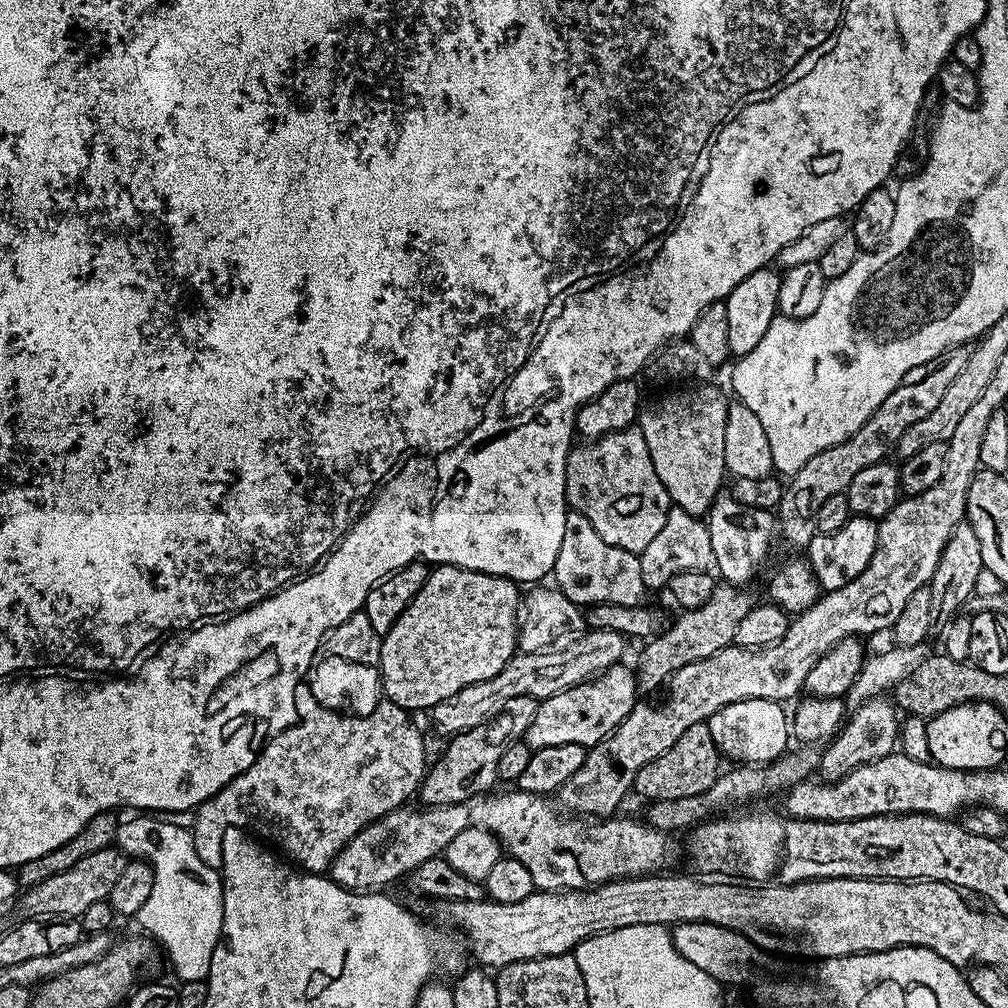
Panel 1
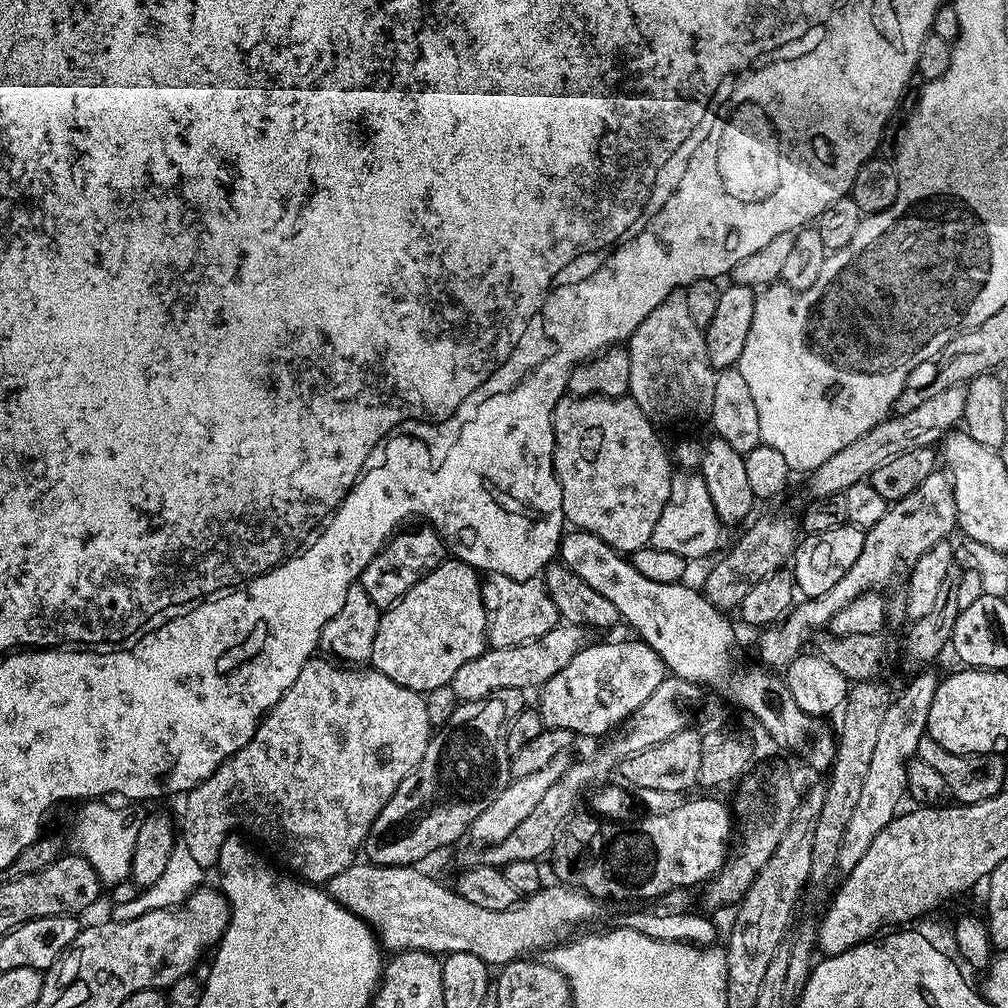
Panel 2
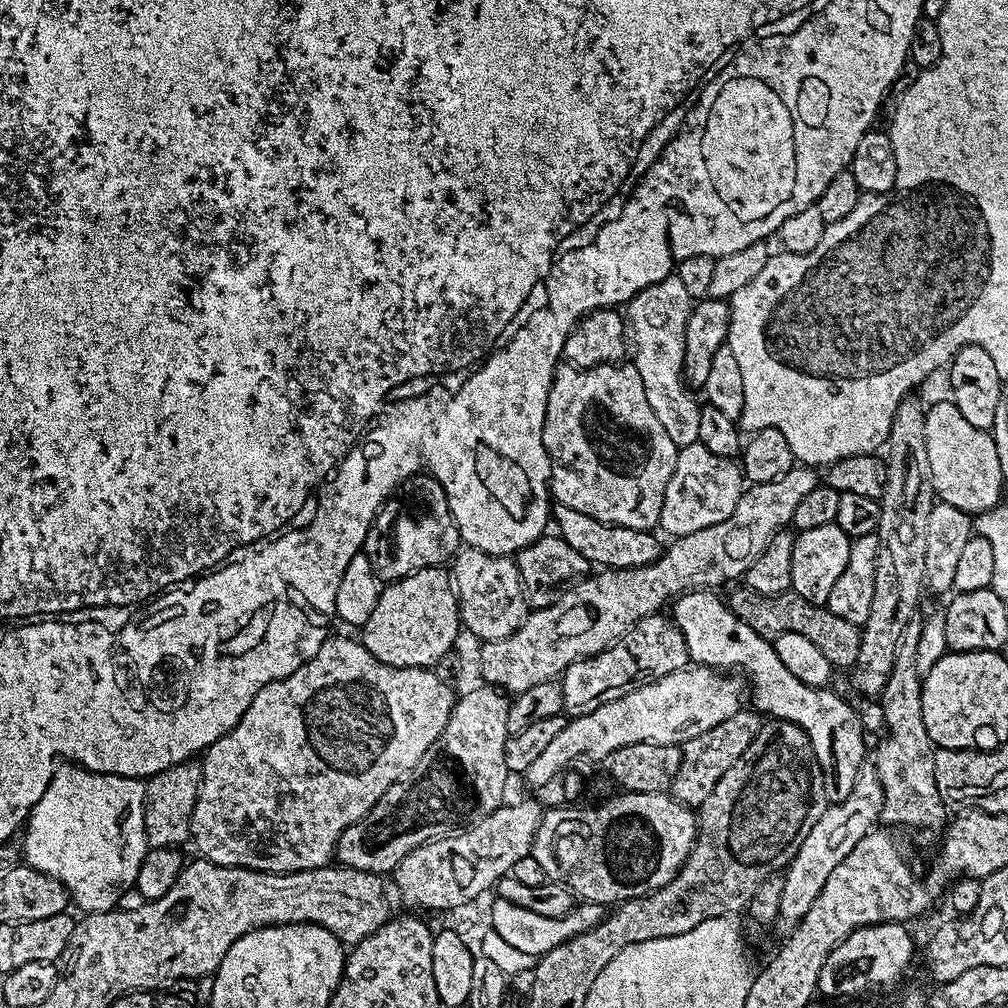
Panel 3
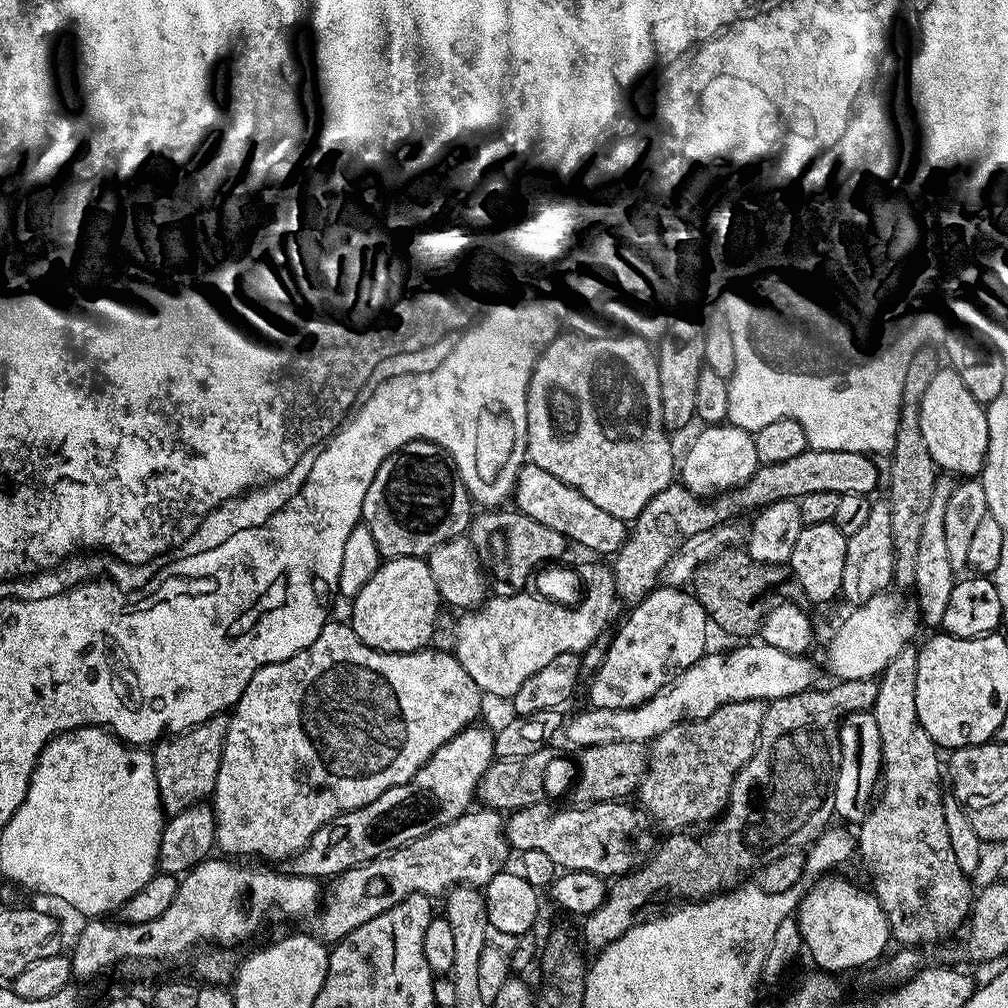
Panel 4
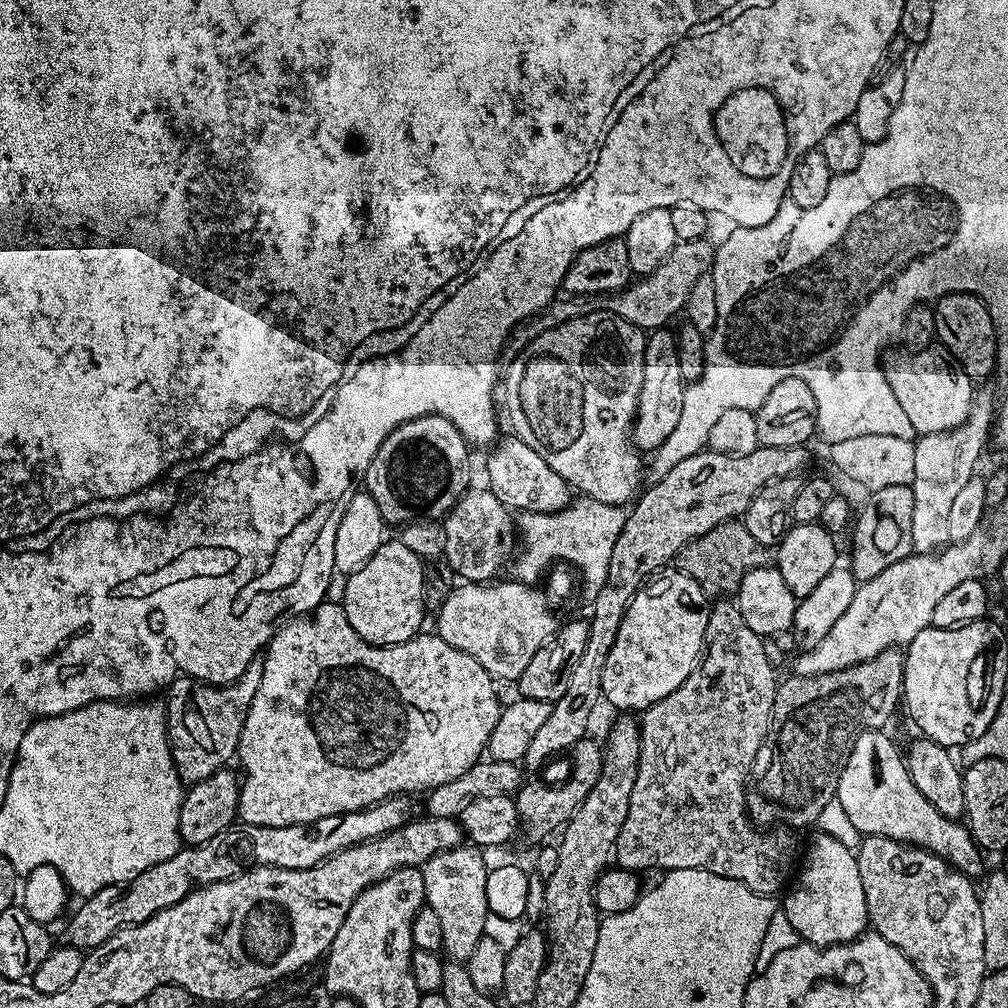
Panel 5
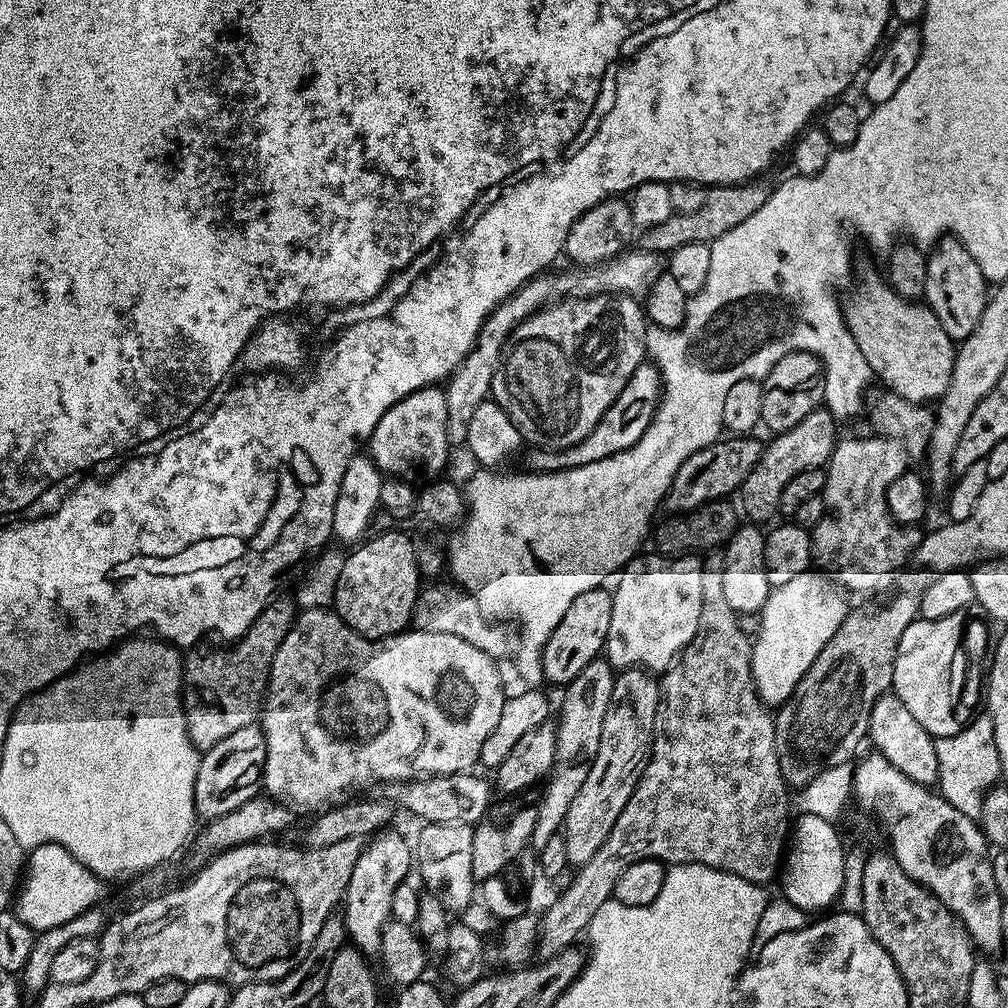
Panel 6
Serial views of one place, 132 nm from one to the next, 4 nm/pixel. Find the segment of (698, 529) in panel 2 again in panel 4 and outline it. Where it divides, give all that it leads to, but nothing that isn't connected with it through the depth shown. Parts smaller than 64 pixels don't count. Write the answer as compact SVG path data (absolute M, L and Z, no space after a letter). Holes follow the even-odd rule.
M710 424L699 429L701 432L692 440L684 452L684 461L678 464L678 480L685 488L697 494L716 494L721 490L734 488L745 483L760 467L758 452L754 450L753 433L742 430L736 424Z

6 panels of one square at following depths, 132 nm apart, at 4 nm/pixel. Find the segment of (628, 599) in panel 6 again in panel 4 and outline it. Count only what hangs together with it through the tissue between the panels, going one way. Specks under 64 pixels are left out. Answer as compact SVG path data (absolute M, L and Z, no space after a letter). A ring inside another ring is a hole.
M657 586L631 609L632 612L624 620L624 625L611 637L606 658L596 672L591 673L592 685L588 688L588 704L594 708L633 708L644 700L667 688L681 672L686 671L694 662L698 662L706 655L708 644L708 628L710 621L706 610L696 600L691 591L684 588L670 588Z

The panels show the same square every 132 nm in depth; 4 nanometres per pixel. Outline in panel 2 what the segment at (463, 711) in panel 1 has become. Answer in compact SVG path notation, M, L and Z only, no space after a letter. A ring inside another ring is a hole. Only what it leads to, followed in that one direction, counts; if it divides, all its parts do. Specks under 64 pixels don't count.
M558 623L548 633L533 640L522 642L521 645L507 646L505 649L489 647L481 656L466 662L466 666L458 669L458 674L454 674L451 686L454 694L460 702L465 700L484 700L488 696L493 696L498 690L518 690L524 692L533 688L539 689L558 670L574 658L589 643L589 633L581 624Z

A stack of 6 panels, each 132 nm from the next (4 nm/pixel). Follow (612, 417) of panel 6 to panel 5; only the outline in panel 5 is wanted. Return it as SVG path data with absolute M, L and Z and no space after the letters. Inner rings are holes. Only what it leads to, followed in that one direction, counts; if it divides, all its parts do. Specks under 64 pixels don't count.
M667 327L649 331L644 341L642 388L638 394L636 416L630 429L632 447L644 454L651 454L664 445L674 426L678 426L678 418L682 415L686 382L682 378L682 370L678 370L677 333L668 331Z

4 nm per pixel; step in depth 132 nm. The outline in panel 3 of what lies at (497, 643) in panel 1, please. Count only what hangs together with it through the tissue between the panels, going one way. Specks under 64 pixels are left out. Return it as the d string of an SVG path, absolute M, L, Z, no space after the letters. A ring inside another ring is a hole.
M443 567L423 568L400 580L393 580L381 587L378 606L362 625L362 643L378 662L386 662L391 668L432 668L448 651L457 647L456 639L462 635L460 608L453 588L453 578Z

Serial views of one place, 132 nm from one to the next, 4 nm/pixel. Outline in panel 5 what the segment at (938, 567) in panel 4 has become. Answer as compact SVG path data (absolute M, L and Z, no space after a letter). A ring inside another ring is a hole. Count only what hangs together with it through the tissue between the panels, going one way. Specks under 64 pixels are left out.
M977 391L972 397L964 423L954 426L945 432L926 432L917 435L914 441L915 469L914 480L911 484L914 494L914 516L911 519L912 547L917 553L939 552L950 541L950 509L954 497L970 482L970 478L977 471L976 463L984 452L984 447L989 447L992 435L992 422L994 419L994 396L988 392Z

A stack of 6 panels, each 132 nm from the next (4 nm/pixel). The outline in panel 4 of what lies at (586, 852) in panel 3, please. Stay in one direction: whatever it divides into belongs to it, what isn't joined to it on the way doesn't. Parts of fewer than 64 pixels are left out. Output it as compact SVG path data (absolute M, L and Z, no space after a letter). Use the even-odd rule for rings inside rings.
M611 800L601 804L585 804L571 806L572 808L551 808L548 802L526 806L513 811L504 821L504 837L508 840L509 849L517 853L528 850L542 850L547 857L552 858L557 869L573 872L586 870L590 874L598 874L605 878L619 878L635 872L650 859L656 851L657 833L647 812L632 802Z

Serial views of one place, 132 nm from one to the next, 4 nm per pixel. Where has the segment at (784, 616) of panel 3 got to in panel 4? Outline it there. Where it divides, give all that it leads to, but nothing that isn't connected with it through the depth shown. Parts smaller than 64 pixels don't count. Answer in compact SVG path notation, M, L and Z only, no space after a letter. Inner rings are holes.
M733 546L731 548L723 548L722 551L719 552L714 558L710 558L701 568L698 569L695 574L692 576L692 583L690 585L691 591L694 593L696 600L702 607L706 610L706 614L708 615L709 621L713 625L716 624L718 627L721 628L724 632L729 632L732 636L744 636L740 638L752 638L757 635L760 631L760 623L764 620L764 613L766 611L766 603L764 604L764 599L767 598L768 592L776 592L779 590L780 587L784 584L784 572L785 569L780 566L773 566L770 564L754 564L752 563L752 559L750 558L750 554L747 550L740 546Z

